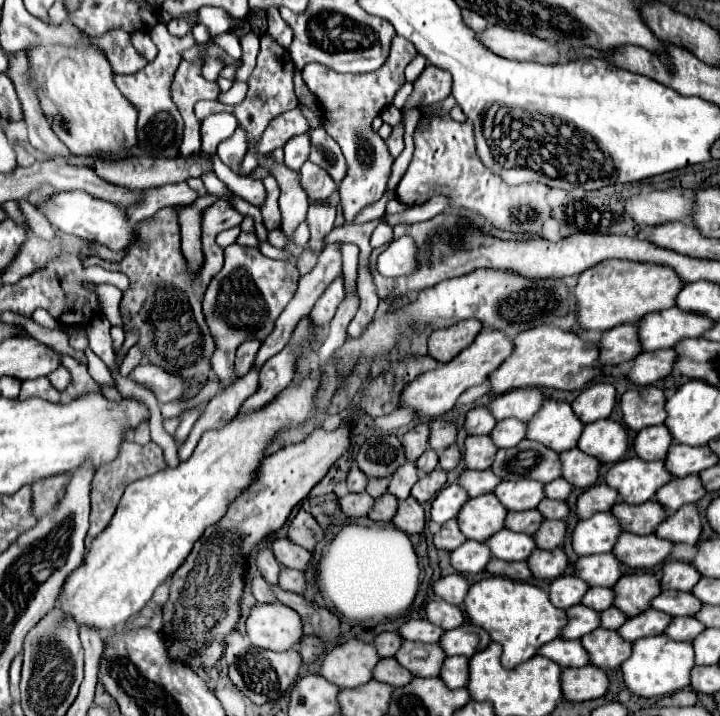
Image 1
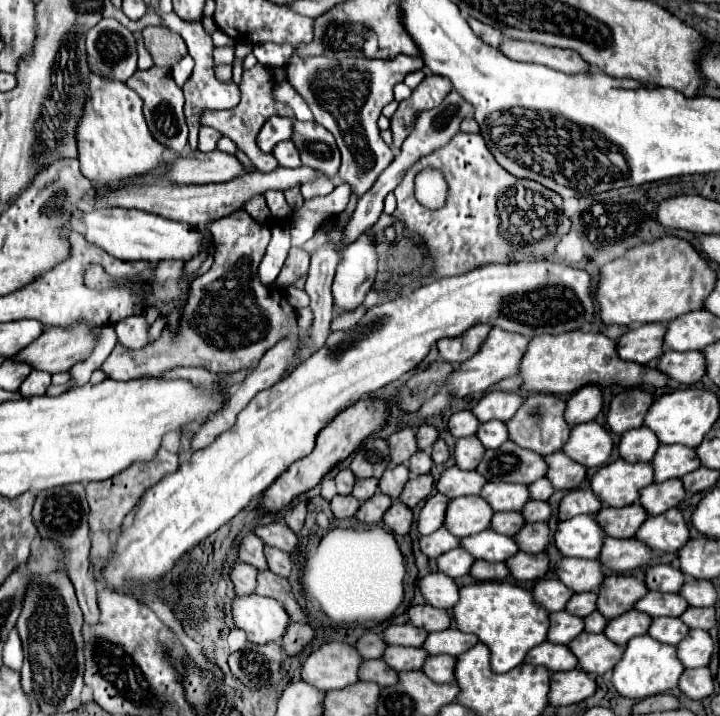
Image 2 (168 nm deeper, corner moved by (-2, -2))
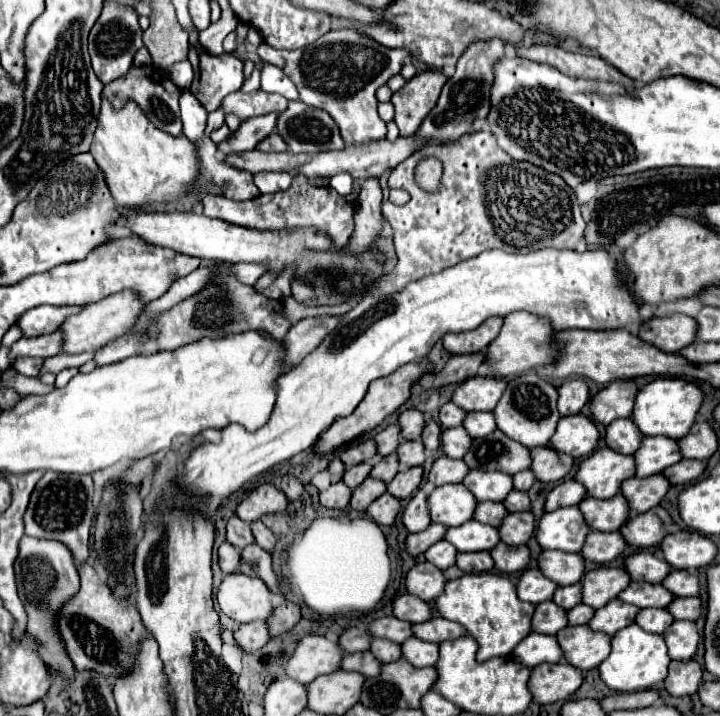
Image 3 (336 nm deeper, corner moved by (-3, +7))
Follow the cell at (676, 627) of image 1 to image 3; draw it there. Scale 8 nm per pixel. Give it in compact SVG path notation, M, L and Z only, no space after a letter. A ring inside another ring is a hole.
M640 609L636 615L636 625L648 629L650 633L664 633L672 625L672 617L666 609Z

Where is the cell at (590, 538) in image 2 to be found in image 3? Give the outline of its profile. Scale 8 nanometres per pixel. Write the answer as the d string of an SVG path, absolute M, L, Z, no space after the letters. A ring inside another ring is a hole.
M564 507L544 513L536 527L536 541L542 549L560 549L578 553L584 545L590 527L578 507Z

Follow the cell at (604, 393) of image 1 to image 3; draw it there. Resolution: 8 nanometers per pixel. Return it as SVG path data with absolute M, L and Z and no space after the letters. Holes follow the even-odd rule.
M582 379L564 381L558 387L558 411L560 415L576 415L588 403L588 385Z

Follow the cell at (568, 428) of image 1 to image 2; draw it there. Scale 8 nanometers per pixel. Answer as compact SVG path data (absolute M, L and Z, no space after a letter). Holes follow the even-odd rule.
M551 394L529 396L525 400L525 404L521 406L521 410L517 410L517 414L511 418L507 428L509 428L509 440L513 440L517 446L533 450L541 456L563 450L563 446L567 444L569 434L571 434L571 428L565 422L565 402Z

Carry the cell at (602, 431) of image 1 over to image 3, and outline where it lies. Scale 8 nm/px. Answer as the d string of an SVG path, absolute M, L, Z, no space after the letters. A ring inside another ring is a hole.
M578 413L570 417L560 417L556 433L550 439L550 447L574 459L584 459L596 449L598 439L600 433L592 423L592 419Z

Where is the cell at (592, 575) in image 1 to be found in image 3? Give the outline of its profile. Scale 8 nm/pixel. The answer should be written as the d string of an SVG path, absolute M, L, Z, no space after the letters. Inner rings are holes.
M542 551L538 555L538 567L544 577L558 585L574 585L584 575L584 559L578 553Z

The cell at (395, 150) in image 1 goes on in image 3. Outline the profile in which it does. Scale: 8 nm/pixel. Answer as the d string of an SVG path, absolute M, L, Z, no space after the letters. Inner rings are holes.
M430 69L414 75L400 91L392 95L392 103L396 107L394 121L400 127L402 137L414 135L420 129L426 115L434 109L444 83L446 77L440 71Z

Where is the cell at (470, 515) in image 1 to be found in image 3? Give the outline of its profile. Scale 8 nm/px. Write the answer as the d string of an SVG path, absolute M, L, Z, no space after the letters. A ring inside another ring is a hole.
M440 485L428 495L428 511L434 523L456 527L472 519L474 495L464 485Z

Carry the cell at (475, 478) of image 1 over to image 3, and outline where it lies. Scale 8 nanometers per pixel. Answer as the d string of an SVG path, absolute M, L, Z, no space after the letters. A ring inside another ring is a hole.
M438 457L428 473L428 481L434 485L462 483L462 477L466 477L466 473L468 473L468 465L462 459Z

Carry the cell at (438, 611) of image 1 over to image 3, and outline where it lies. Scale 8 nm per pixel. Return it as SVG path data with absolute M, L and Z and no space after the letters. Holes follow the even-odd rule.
M404 593L392 601L392 611L394 611L394 617L408 621L408 623L422 623L432 617L430 605L408 593Z

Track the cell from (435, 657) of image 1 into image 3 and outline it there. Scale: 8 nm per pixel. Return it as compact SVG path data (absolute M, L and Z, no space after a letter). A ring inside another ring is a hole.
M374 639L370 643L370 653L380 661L380 663L392 663L398 661L402 657L400 653L400 645L386 641L386 639Z

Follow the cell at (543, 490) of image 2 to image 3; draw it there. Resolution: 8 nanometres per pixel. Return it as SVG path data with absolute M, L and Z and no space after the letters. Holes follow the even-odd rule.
M528 469L522 471L522 473L516 473L516 475L512 477L514 489L518 489L518 491L528 491L534 481L536 481L536 477L534 477L534 473L530 473Z

